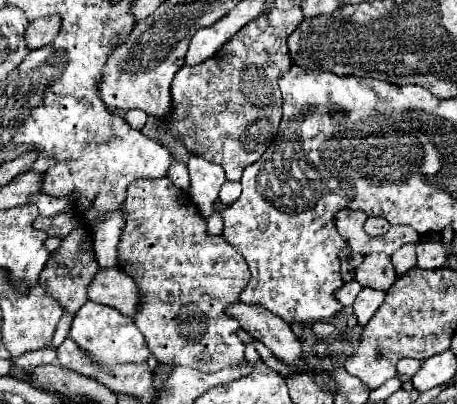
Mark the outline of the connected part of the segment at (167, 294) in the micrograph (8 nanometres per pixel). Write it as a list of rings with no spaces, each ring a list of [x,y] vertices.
[[[167,178],[131,182],[123,206],[127,212],[127,226],[119,240],[119,268],[133,276],[139,284],[143,304],[139,304],[139,312],[133,320],[143,332],[151,354],[161,364],[189,366],[205,374],[241,364],[245,348],[237,336],[241,326],[239,320],[225,314],[225,310],[239,302],[239,294],[249,282],[249,268],[243,256],[235,252],[223,236],[207,236],[207,224],[199,210],[193,208],[189,194]]]

